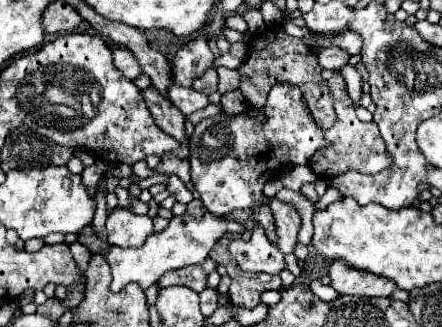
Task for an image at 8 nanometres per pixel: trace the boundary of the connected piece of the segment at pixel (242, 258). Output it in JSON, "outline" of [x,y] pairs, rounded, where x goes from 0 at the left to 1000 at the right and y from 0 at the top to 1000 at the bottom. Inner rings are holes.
{"outline":[[[577,694],[568,725],[536,725],[518,755],[527,792],[550,829],[631,841],[649,823],[640,774],[600,725],[590,694]]]}

